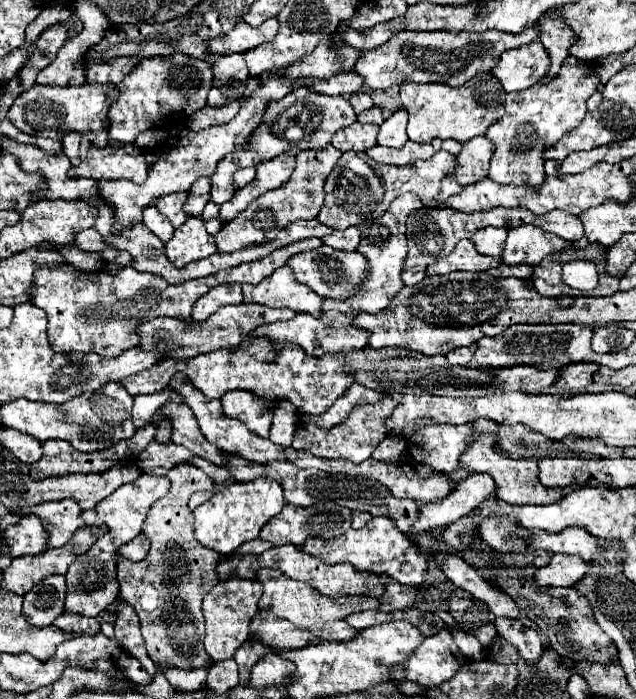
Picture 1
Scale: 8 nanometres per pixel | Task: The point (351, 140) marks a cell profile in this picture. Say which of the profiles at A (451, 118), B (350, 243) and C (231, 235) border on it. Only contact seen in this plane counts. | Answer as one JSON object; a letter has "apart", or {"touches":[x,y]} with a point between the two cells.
{"A":"apart","B":"apart","C":{"touches":[335,147]}}

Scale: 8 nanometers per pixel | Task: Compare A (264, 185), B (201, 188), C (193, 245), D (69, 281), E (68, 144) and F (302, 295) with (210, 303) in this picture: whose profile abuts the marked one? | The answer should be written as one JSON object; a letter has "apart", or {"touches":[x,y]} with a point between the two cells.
{"A":"apart","B":"apart","C":"apart","D":{"touches":[207,291]},"E":"apart","F":{"touches":[241,293]}}

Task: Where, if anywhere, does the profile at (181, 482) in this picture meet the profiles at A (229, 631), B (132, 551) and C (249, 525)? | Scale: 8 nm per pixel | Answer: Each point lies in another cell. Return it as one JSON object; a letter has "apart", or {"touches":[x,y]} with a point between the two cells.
{"A":{"touches":[204,623]},"B":{"touches":[145,554]},"C":{"touches":[198,541]}}

